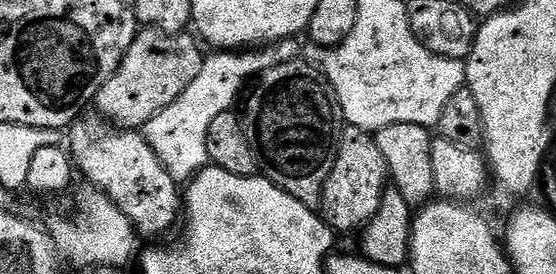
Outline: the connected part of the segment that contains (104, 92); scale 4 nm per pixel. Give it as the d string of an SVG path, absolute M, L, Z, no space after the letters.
M149 27L135 35L133 46L125 54L121 66L93 101L94 107L99 107L98 115L108 125L119 130L146 129L147 123L161 114L165 106L177 102L177 98L189 90L189 82L201 74L205 52L199 49L200 41L194 35L187 35Z

